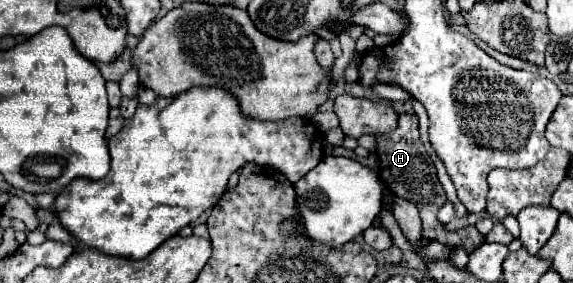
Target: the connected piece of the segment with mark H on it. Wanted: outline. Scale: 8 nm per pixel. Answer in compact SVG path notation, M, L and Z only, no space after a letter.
M402 113L398 115L398 127L392 133L384 133L384 135L376 135L378 141L378 161L380 161L380 179L388 183L390 191L396 193L398 197L412 201L418 211L420 211L420 219L422 219L422 239L426 241L440 241L452 249L456 247L464 247L466 253L472 253L478 245L482 245L486 241L486 237L474 227L466 227L460 231L446 231L444 223L438 221L436 213L438 209L444 205L446 199L446 191L442 187L442 183L436 177L436 167L430 159L430 155L426 153L424 145L420 141L414 141L412 135L418 135L418 119L412 113Z

